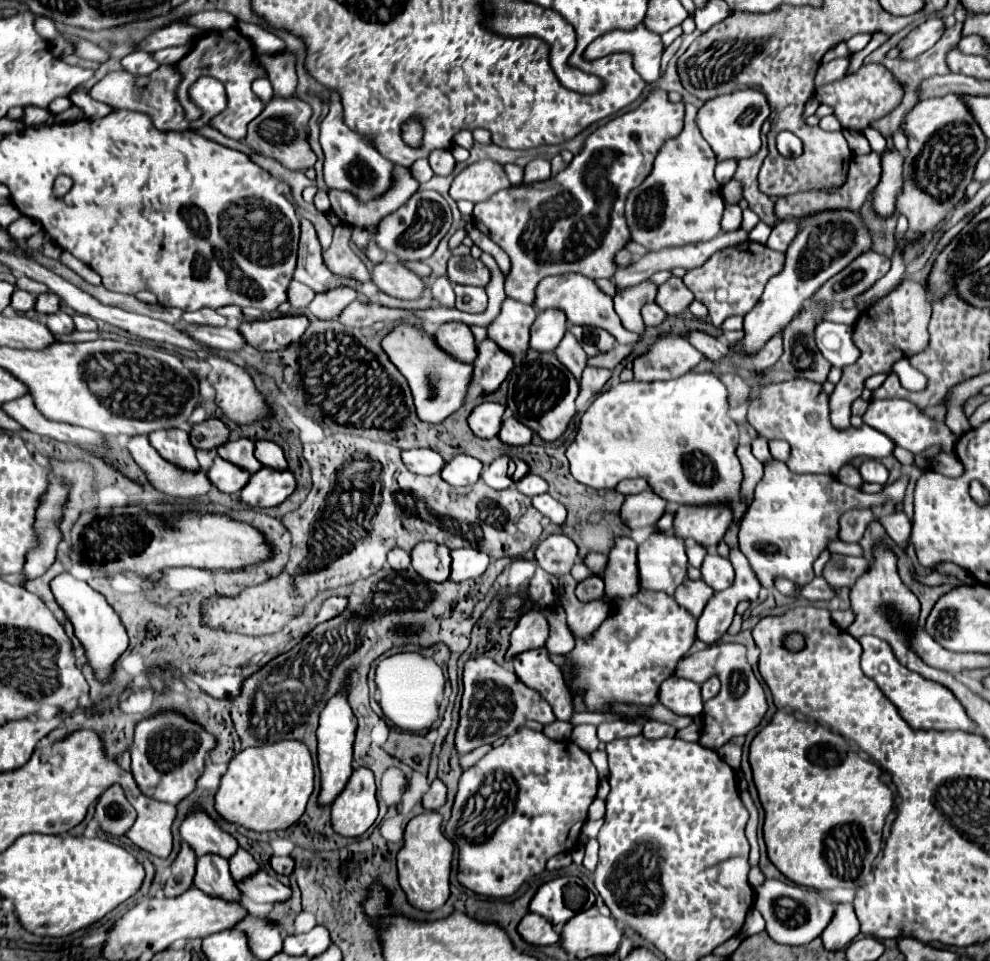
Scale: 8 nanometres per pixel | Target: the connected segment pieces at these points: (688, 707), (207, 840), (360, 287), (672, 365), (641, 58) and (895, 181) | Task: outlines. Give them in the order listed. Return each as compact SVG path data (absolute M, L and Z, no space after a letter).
M676 676L664 680L658 692L658 700L664 702L664 706L678 716L698 718L704 708L700 696L700 684Z
M196 808L182 822L180 834L182 834L184 842L188 842L190 848L196 852L196 856L218 854L218 856L230 860L238 850L236 840L230 834L226 834L224 830L220 830L214 824L214 820L210 820L200 808Z
M300 220L302 236L300 236L300 248L298 248L298 264L294 270L294 280L310 286L314 292L326 292L338 286L350 286L358 292L364 292L364 284L350 284L350 280L336 276L328 272L322 260L322 246L318 242L316 230L308 220Z
M662 336L656 340L652 350L634 360L634 380L640 382L656 382L656 380L672 380L690 372L704 356L696 352L688 340L682 336Z
M638 24L632 30L612 30L612 32L598 36L584 50L584 60L592 62L614 52L630 52L634 56L636 72L648 84L660 78L662 40L656 32L650 32L644 24Z
M896 148L882 152L882 178L872 194L872 208L882 218L896 214L896 198L904 186L904 158L906 154Z

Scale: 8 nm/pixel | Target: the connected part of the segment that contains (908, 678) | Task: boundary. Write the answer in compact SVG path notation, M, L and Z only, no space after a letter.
M862 636L860 644L862 644L862 670L864 670L864 674L878 684L878 688L898 708L900 716L912 728L974 732L974 722L968 718L966 710L956 700L956 696L952 696L952 692L948 688L944 688L942 684L926 680L926 678L918 676L916 672L908 670L906 666L902 666L896 660L896 656L886 640L882 640L878 636Z

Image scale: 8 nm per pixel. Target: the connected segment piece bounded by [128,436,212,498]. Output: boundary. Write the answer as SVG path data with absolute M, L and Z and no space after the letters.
M148 436L130 438L128 450L130 450L132 458L140 464L144 474L148 476L150 484L168 496L192 498L192 496L202 496L212 488L212 484L206 476L206 470L188 472L188 470L182 470L180 466L164 460L148 442Z

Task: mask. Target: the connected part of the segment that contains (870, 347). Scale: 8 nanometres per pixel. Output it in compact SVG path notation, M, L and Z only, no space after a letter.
M904 280L892 294L878 300L870 306L868 312L860 314L854 326L854 340L860 348L860 360L848 368L842 368L842 380L836 384L830 396L830 420L836 428L849 428L851 404L862 394L864 380L872 374L890 372L892 364L900 358L910 358L916 352L924 350L928 344L928 320L930 320L930 302L924 288L914 280Z

